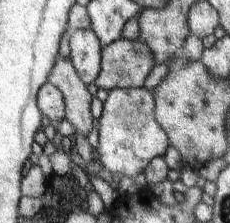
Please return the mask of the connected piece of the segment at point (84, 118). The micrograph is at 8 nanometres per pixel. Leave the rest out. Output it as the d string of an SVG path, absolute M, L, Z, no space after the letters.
M57 55L55 65L47 75L47 83L61 91L65 103L65 119L73 125L75 133L87 135L93 129L89 113L93 97L87 93L87 85L81 81L71 59L63 59Z

